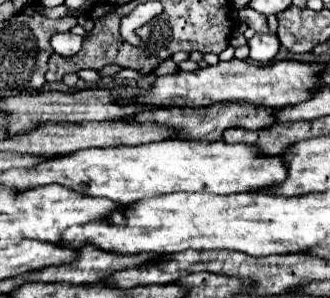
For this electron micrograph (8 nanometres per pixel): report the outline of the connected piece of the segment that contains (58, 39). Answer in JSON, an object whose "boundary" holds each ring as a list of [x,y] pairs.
{"boundary":[[[71,31],[67,33],[57,33],[51,37],[51,47],[55,53],[59,55],[65,55],[65,57],[71,57],[75,53],[81,51],[81,45],[83,45],[83,37],[79,35],[73,35]]]}

